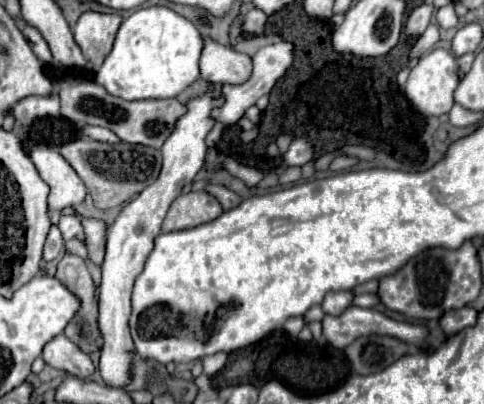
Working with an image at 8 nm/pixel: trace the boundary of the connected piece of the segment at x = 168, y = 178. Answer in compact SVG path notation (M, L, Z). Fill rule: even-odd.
M211 90L203 96L191 98L187 102L187 114L179 118L175 130L165 140L161 152L163 152L163 168L155 184L147 186L135 200L125 204L115 218L115 222L107 230L107 248L105 248L105 260L103 260L103 278L99 286L99 330L103 336L103 348L99 356L99 372L107 386L113 388L125 388L131 382L133 372L133 358L135 358L135 346L129 334L129 316L131 316L131 288L139 272L143 270L143 264L147 262L147 256L151 254L155 236L161 234L161 222L171 206L171 202L183 192L185 184L189 184L197 172L205 164L205 136L213 128L215 120L211 118L211 110L219 106L223 100L217 90Z

